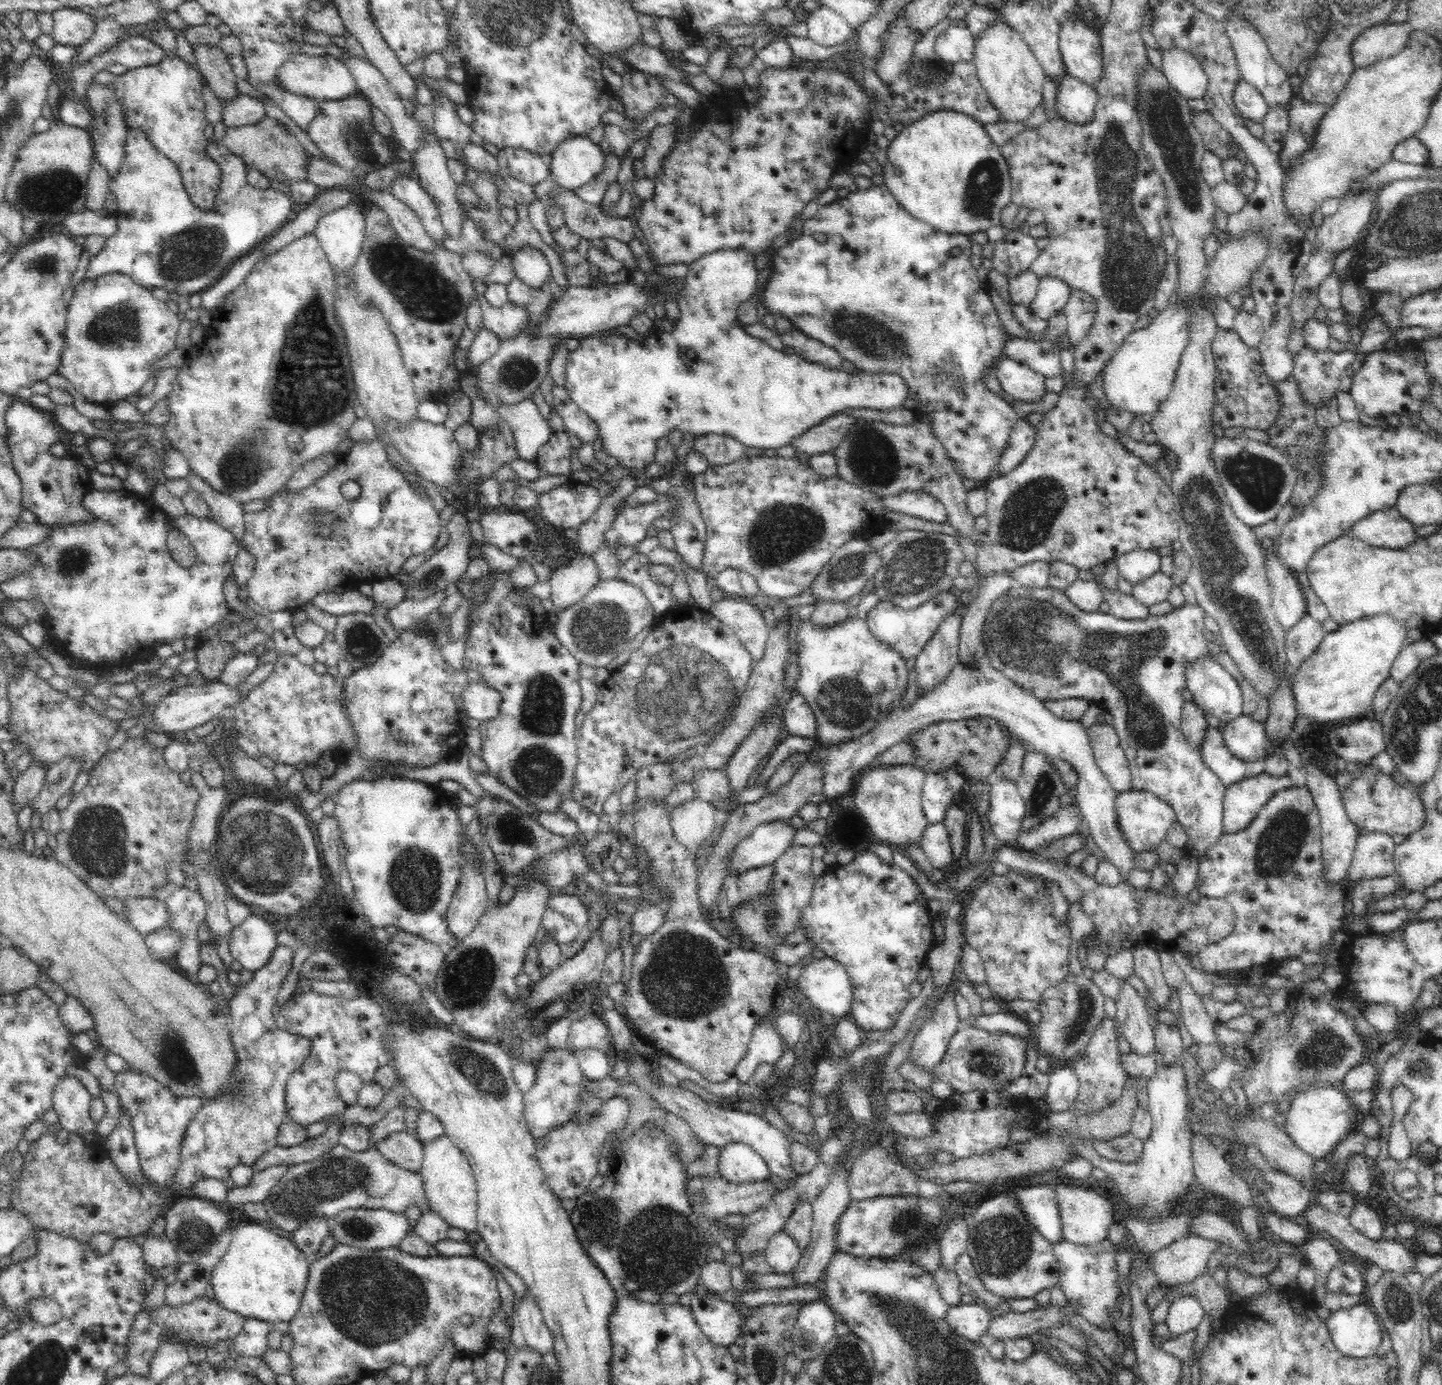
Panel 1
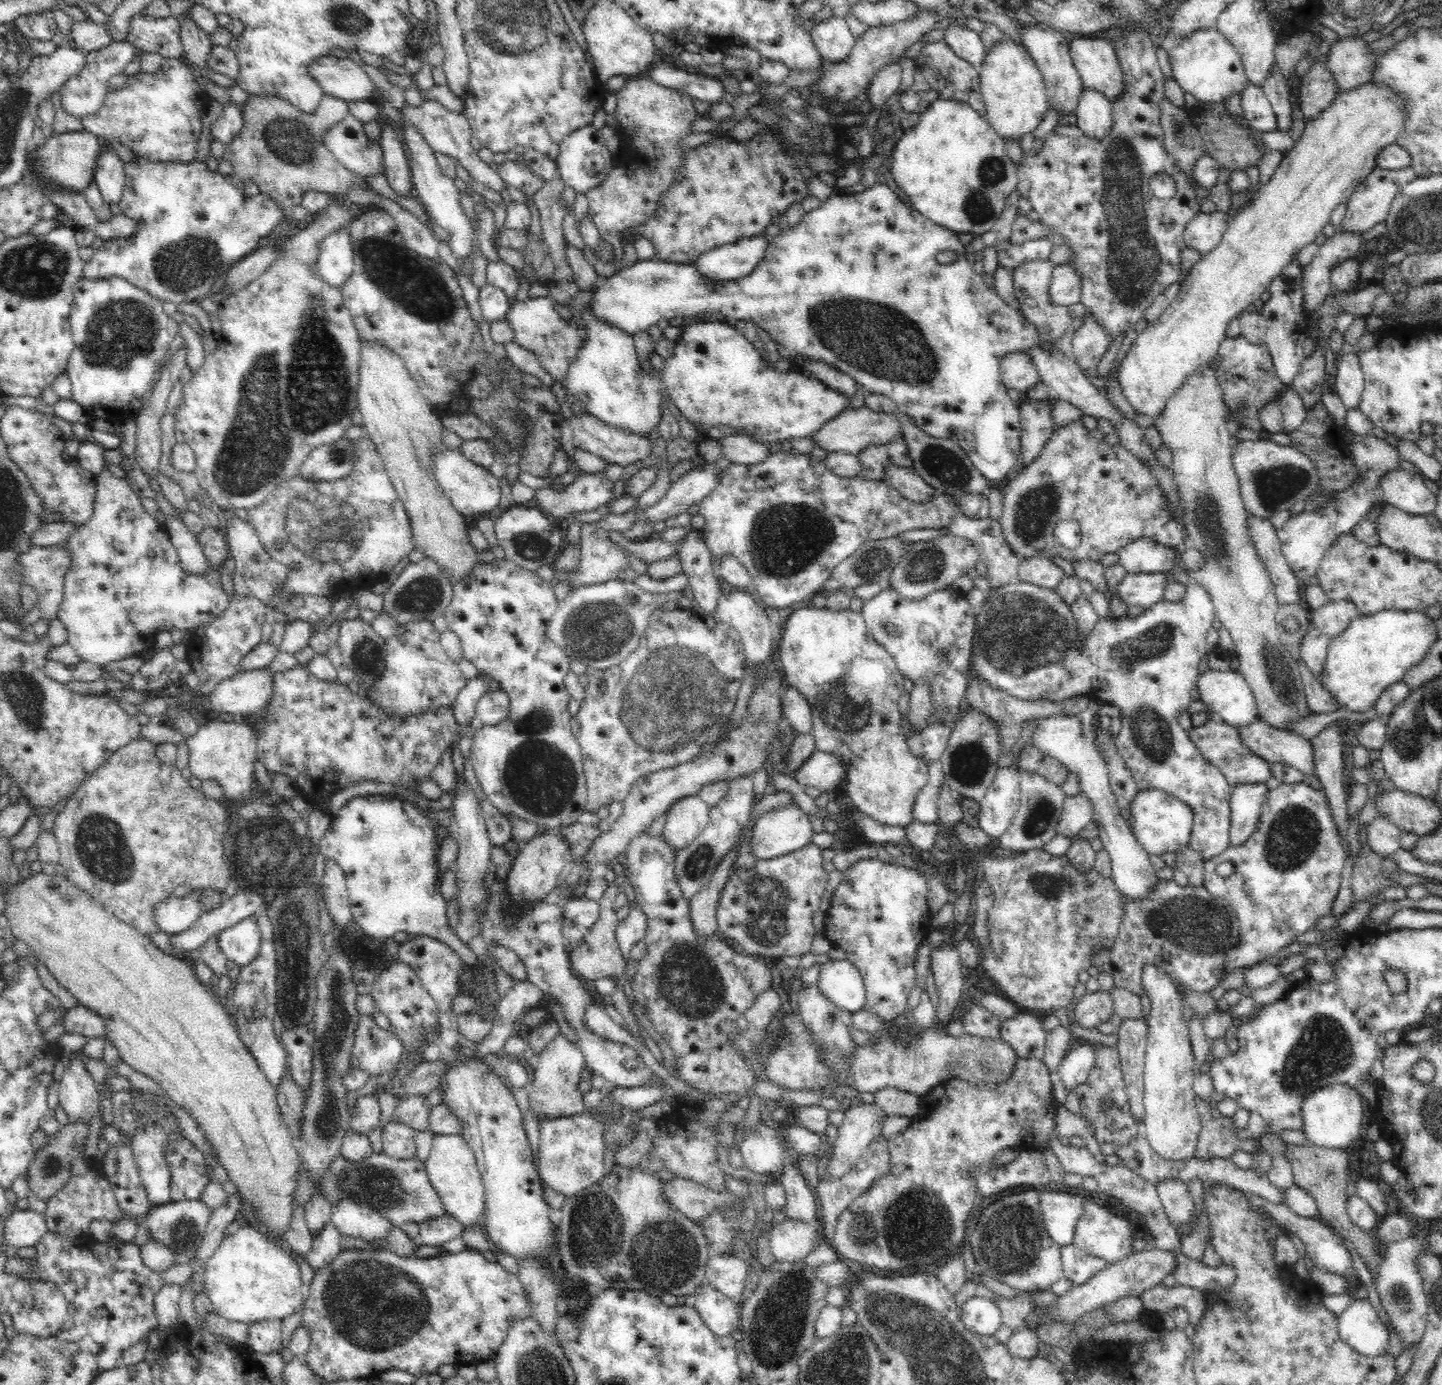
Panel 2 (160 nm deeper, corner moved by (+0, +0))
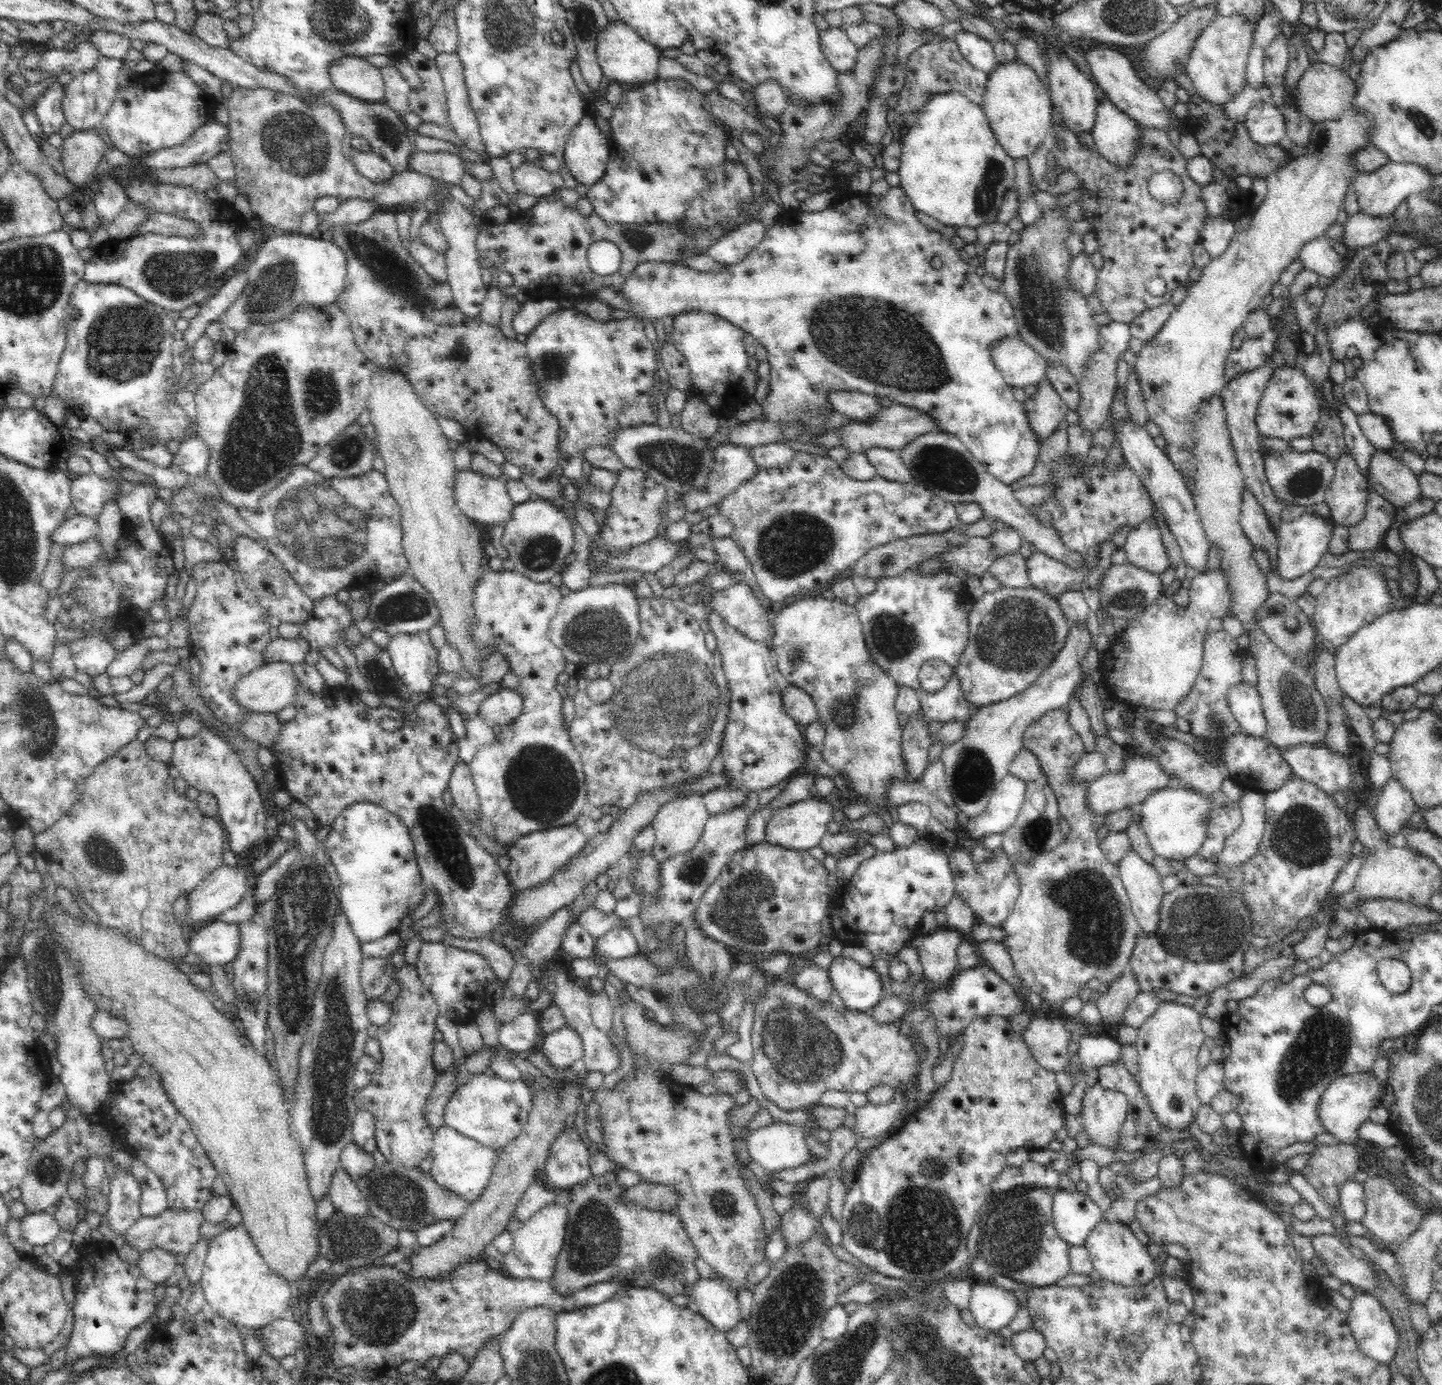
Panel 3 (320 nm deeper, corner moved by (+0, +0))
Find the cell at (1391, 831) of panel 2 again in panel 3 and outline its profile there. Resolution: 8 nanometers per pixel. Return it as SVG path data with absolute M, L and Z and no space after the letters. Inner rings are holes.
M1392 776L1380 788L1373 816L1377 819L1379 830L1385 834L1396 834L1414 814L1414 808L1411 794Z

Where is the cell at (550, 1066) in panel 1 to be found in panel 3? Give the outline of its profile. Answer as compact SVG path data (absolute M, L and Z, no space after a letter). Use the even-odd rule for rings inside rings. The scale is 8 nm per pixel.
M567 1023L562 1028L545 1034L541 1040L540 1051L552 1067L557 1069L576 1067L584 1056L580 1035Z

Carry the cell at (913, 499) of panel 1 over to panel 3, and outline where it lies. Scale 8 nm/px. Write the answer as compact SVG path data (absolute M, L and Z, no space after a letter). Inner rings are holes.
M871 447L864 454L868 458L868 461L876 468L880 477L900 483L913 481L898 450L894 451L881 447Z

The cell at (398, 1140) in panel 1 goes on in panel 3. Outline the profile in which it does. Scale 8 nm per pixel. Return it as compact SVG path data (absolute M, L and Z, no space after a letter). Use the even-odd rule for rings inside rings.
M416 966L396 969L402 992L394 1000L390 1020L377 1030L381 1060L370 1084L359 1088L354 1095L358 1110L366 1110L374 1121L377 1149L395 1167L415 1169L426 1159L434 1146L434 1128L425 1115L425 1104L439 1076L433 1062L436 1044L435 1018L439 1014L435 999L422 983Z

